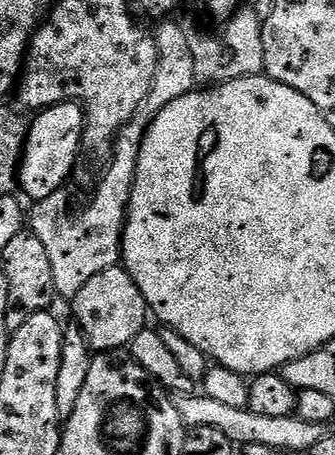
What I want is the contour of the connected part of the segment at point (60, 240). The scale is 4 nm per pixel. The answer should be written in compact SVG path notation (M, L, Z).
M161 21L156 24L157 64L155 65L155 81L151 81L151 89L147 93L143 105L139 105L135 117L131 117L131 121L127 121L127 125L123 125L123 129L119 129L117 139L113 142L113 157L104 168L101 178L97 180L97 186L88 196L88 199L90 198L89 204L82 211L73 212L69 208L69 199L65 196L66 192L60 190L51 193L51 197L36 200L28 208L28 230L33 231L35 237L39 237L39 242L47 248L47 257L51 261L51 273L55 273L57 295L60 298L65 298L65 301L72 301L79 293L79 289L83 289L83 285L87 285L87 281L91 281L91 277L95 277L95 273L103 273L103 269L111 269L122 262L121 236L125 233L125 225L129 217L131 189L135 185L135 169L139 165L139 149L143 145L145 130L151 125L151 121L155 121L155 117L159 113L163 113L163 109L167 109L167 105L171 105L171 101L179 101L179 97L191 93L198 86L189 31L186 28L181 28L177 23L169 22L173 21Z

